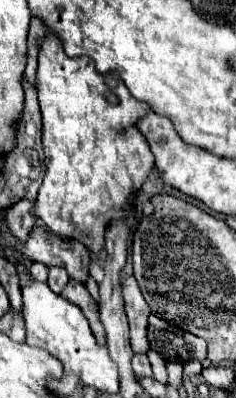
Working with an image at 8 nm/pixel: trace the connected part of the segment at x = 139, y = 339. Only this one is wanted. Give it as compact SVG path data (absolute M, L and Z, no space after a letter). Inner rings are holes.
M126 275L122 279L122 291L126 299L126 315L130 323L130 343L136 353L148 351L148 339L146 339L146 323L148 323L148 303L144 301L140 287L134 279L134 275Z

